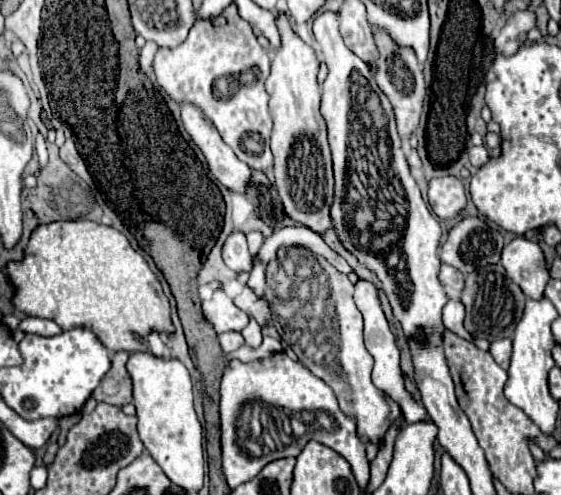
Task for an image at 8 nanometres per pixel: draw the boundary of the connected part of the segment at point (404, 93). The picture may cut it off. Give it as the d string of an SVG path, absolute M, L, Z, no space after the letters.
M374 26L372 32L376 38L376 50L378 50L378 58L376 58L376 66L374 66L376 84L392 102L392 108L396 114L396 124L398 124L398 134L402 138L410 138L410 134L418 126L418 118L422 112L422 100L424 100L424 74L422 74L420 62L416 60L416 54L412 54L412 50L408 50L408 46L404 46L404 48L396 46L396 42L392 42L392 38L388 38L388 34L384 34L384 30L376 30L376 26Z

